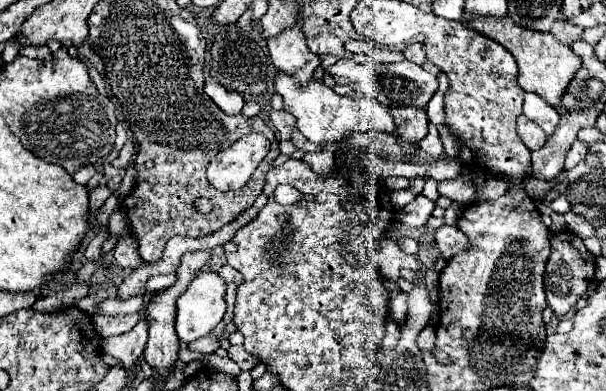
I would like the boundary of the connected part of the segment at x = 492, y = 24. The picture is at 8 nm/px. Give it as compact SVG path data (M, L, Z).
M477 18L469 24L473 30L477 30L479 34L499 42L503 48L507 48L517 66L519 66L519 86L525 92L535 92L541 98L545 98L547 104L551 104L561 116L567 112L561 104L563 94L567 92L567 86L571 82L571 78L575 76L575 72L579 70L579 62L581 58L577 54L573 54L573 50L569 46L563 46L555 40L555 36L551 36L549 32L533 32L533 30L525 30L521 26L517 26L515 22L511 22L511 18Z

